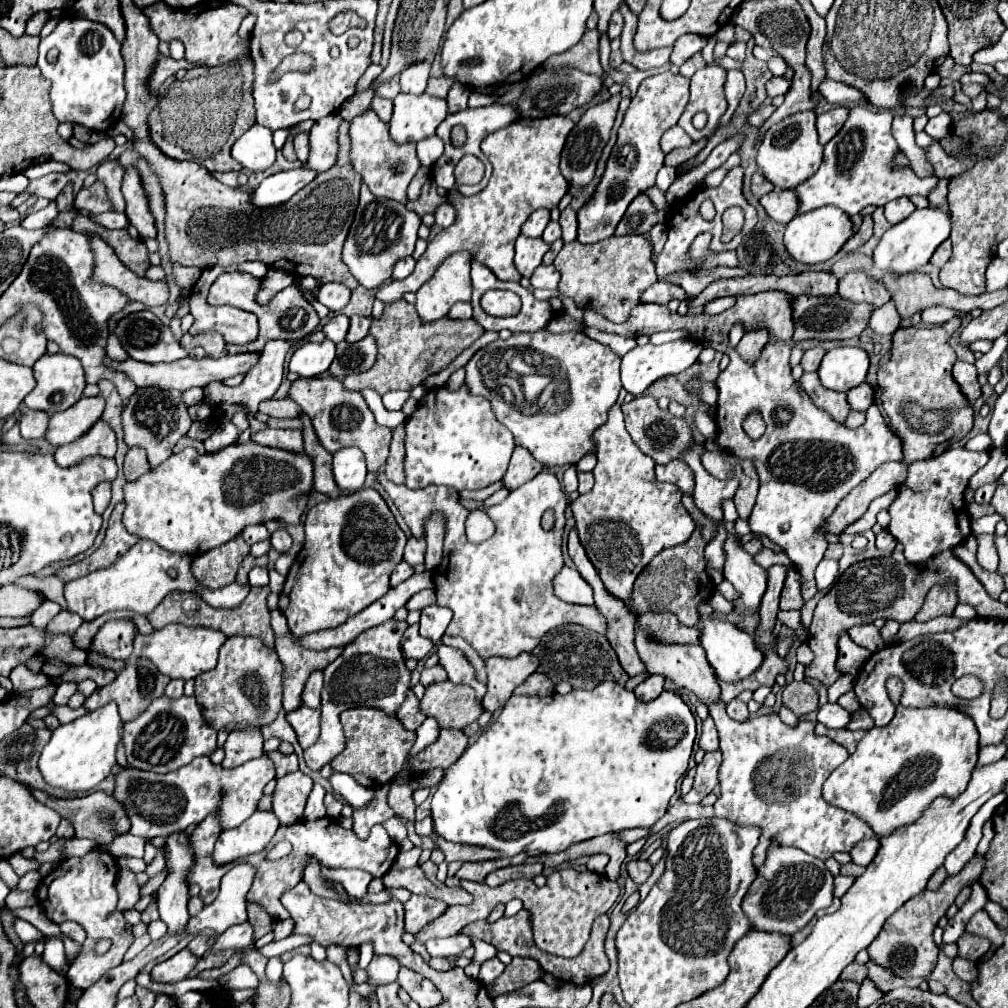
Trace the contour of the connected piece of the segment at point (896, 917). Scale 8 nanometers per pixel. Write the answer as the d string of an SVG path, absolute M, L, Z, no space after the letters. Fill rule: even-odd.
M974 857L956 877L948 877L942 887L938 891L928 891L920 893L916 897L912 897L912 901L908 901L908 905L900 907L882 927L880 935L876 937L876 941L868 947L870 959L886 969L890 969L894 975L898 977L922 977L926 979L934 965L936 965L936 957L938 957L938 947L932 939L932 931L938 923L940 917L944 917L946 909L954 903L956 895L962 891L962 887L966 887L968 883L978 881L980 873L984 869L984 857Z

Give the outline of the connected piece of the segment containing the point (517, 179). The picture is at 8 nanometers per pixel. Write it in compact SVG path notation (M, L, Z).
M552 115L552 117L544 117L544 119L530 119L530 117L524 117L504 129L498 129L494 133L490 133L484 141L482 141L482 153L486 157L490 157L490 163L494 167L494 173L490 177L490 183L488 187L478 193L478 195L472 195L472 197L464 197L460 195L458 191L450 191L448 197L452 201L452 205L456 207L458 211L458 217L456 221L448 227L448 229L442 229L430 243L428 243L428 249L426 253L418 259L416 263L416 269L412 275L408 275L406 279L402 281L392 281L392 283L386 283L382 285L378 291L376 291L376 299L380 299L384 305L390 305L390 303L396 303L400 299L404 299L406 293L410 291L418 291L434 273L436 269L440 267L440 263L452 255L452 253L458 253L458 251L468 251L474 259L482 261L488 269L492 269L492 273L496 273L496 277L500 281L520 281L520 273L516 273L516 267L514 267L514 241L516 237L520 235L520 227L522 223L528 219L528 215L540 207L546 207L546 209L552 209L560 203L560 199L564 197L564 193L568 191L568 181L564 179L564 175L560 173L558 169L558 163L560 163L560 153L564 149L564 143L566 143L566 137L568 133L574 129L574 121L564 117L564 115Z

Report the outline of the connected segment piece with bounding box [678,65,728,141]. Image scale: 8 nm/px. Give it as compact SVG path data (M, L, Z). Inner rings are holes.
M702 67L690 79L690 101L678 121L678 125L692 137L692 141L706 139L714 133L720 123L720 117L726 113L728 103L724 97L724 83L726 83L726 69L722 67ZM698 111L708 113L708 123L702 131L694 129L692 117Z

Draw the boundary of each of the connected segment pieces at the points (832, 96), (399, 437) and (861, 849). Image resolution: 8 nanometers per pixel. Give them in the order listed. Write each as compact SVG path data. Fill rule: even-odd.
M824 79L820 85L818 85L818 93L828 101L828 103L842 103L842 101L866 101L864 95L854 89L854 87L848 87L844 83L836 83L832 79Z
M398 425L394 429L390 455L384 467L384 473L394 483L404 483L404 425Z
M876 837L860 841L860 843L850 851L852 861L854 861L856 865L868 867L868 865L872 863L872 857L876 857L876 849L878 849L878 847L880 847L880 841L878 841Z

